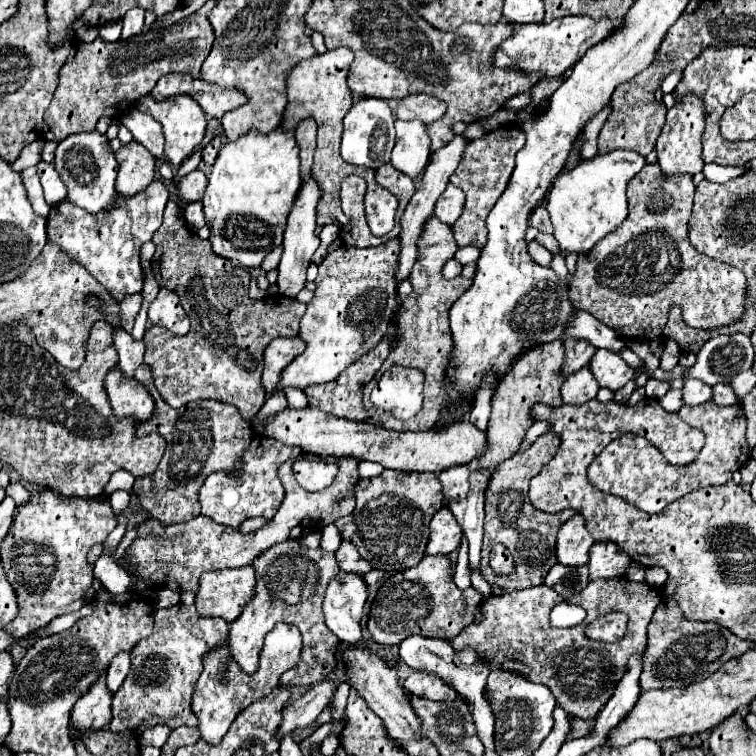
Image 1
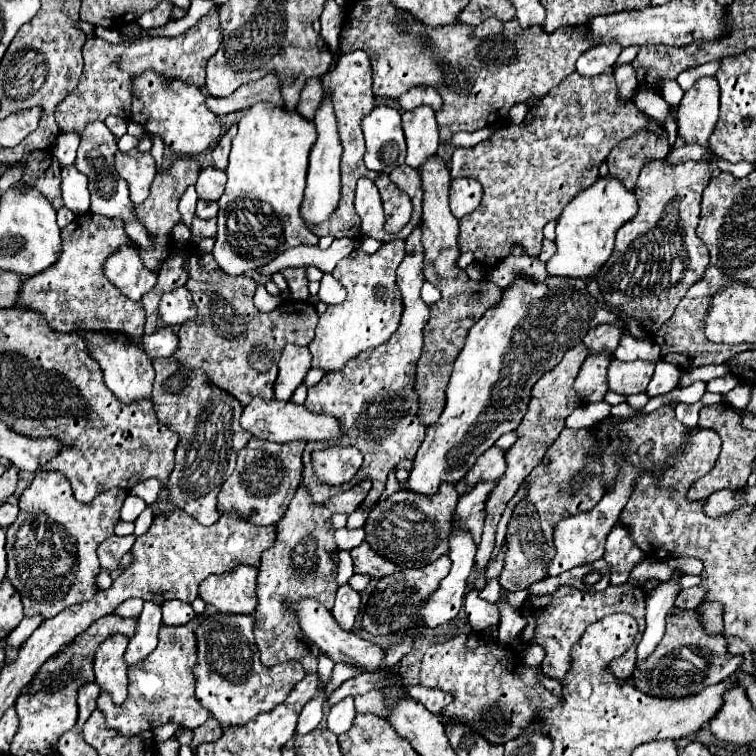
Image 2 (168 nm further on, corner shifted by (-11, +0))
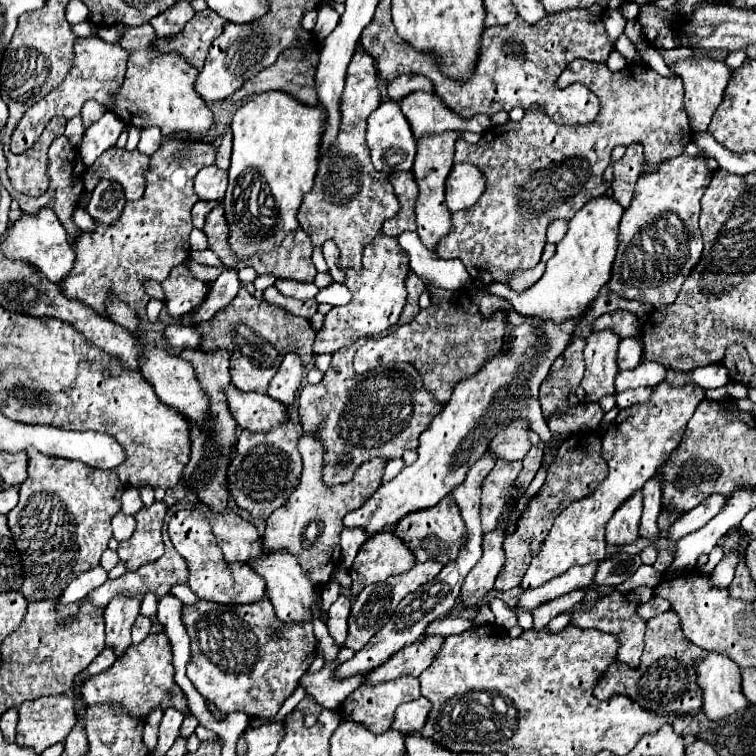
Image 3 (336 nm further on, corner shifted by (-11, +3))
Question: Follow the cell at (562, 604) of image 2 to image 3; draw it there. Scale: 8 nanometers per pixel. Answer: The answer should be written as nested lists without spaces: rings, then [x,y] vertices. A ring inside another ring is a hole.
[[[613,591],[611,595],[599,599],[589,611],[579,611],[579,605],[573,607],[573,621],[577,627],[603,629],[605,633],[613,633],[619,637],[619,649],[617,649],[617,661],[627,663],[631,667],[637,667],[639,657],[643,653],[643,635],[645,635],[645,619],[637,615],[637,603],[629,603],[623,593]]]

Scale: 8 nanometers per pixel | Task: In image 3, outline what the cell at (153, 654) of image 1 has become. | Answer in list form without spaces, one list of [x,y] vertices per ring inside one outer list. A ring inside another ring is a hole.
[[[149,633],[147,639],[143,639],[137,645],[131,645],[127,653],[115,661],[113,667],[107,671],[89,677],[79,685],[79,697],[83,699],[85,705],[95,705],[95,703],[105,703],[105,701],[119,701],[127,707],[129,715],[145,719],[151,709],[161,707],[177,707],[179,711],[187,713],[187,703],[181,693],[181,689],[173,681],[173,663],[171,663],[171,645],[169,639],[163,633]]]

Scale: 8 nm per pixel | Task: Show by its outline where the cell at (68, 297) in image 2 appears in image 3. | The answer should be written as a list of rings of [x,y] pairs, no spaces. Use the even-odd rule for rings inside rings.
[[[167,137],[161,147],[149,157],[149,169],[145,173],[145,193],[141,199],[125,203],[119,223],[103,227],[95,223],[95,233],[81,233],[75,251],[75,267],[71,275],[59,283],[63,293],[71,299],[79,299],[105,315],[105,301],[109,295],[117,295],[137,315],[143,315],[147,307],[145,281],[167,279],[171,267],[183,263],[189,257],[189,233],[191,207],[199,201],[193,191],[193,179],[199,169],[215,163],[217,149],[199,139],[175,139]]]

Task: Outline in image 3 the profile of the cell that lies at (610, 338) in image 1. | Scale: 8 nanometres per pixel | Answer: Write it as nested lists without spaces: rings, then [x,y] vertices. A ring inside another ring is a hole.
[[[621,339],[617,363],[619,363],[619,371],[633,369],[641,363],[641,345],[637,339]]]

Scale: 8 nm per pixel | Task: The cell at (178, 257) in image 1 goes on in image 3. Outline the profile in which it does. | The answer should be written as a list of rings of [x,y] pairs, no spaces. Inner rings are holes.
[[[243,287],[239,289],[239,295],[231,301],[231,307],[227,307],[227,311],[221,311],[219,315],[215,315],[215,319],[201,323],[197,329],[203,331],[201,349],[209,351],[223,347],[231,353],[231,381],[241,391],[265,393],[269,381],[277,373],[287,353],[297,353],[305,367],[311,365],[315,357],[315,331],[311,329],[311,323],[307,319],[295,317],[281,307],[269,305],[267,301],[259,303]]]

